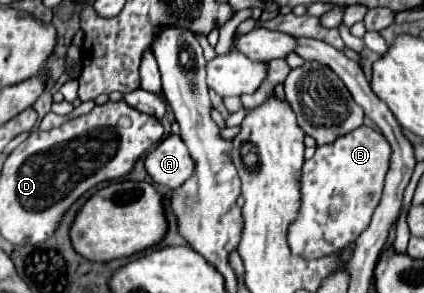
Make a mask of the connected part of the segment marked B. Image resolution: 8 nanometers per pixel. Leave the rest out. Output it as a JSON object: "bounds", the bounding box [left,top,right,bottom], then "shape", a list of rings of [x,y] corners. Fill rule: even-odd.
{"bounds":[288,125,390,259],"shape":[[[366,125],[338,137],[334,143],[316,147],[316,155],[304,161],[300,169],[300,209],[294,223],[288,227],[288,245],[292,253],[300,255],[302,259],[320,259],[358,239],[358,235],[366,229],[366,223],[370,223],[370,215],[378,205],[378,195],[382,195],[388,163],[390,143],[386,143],[386,137],[378,129]]]}

